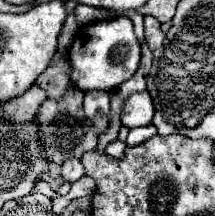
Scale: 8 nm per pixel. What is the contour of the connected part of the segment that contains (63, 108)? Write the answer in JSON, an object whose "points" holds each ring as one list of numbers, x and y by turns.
{"points":[[68,86,66,94,58,100,48,98,38,114,38,124,40,124,40,142,44,142,46,148,46,158,52,164,62,164,68,158,82,158,84,152,94,150,98,146,98,134,88,126,88,118,84,118,84,108,82,108,84,92,76,86]]}

